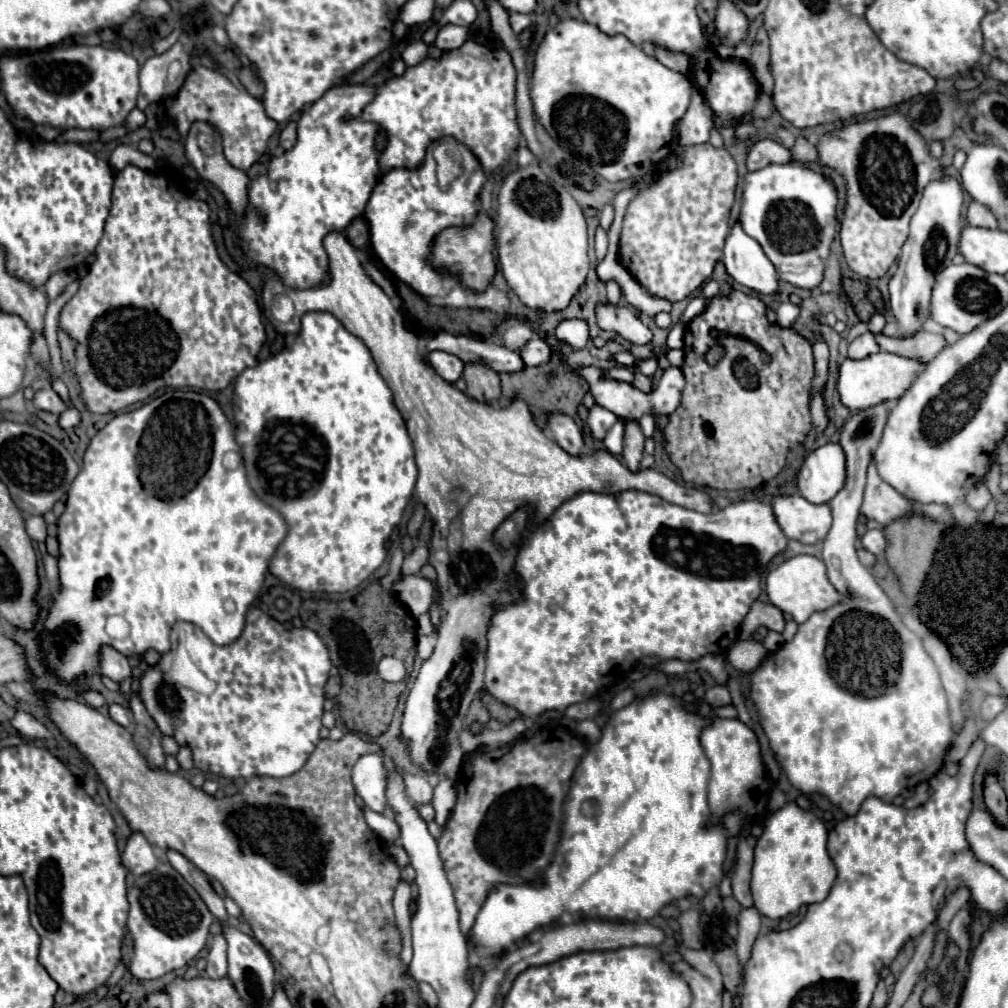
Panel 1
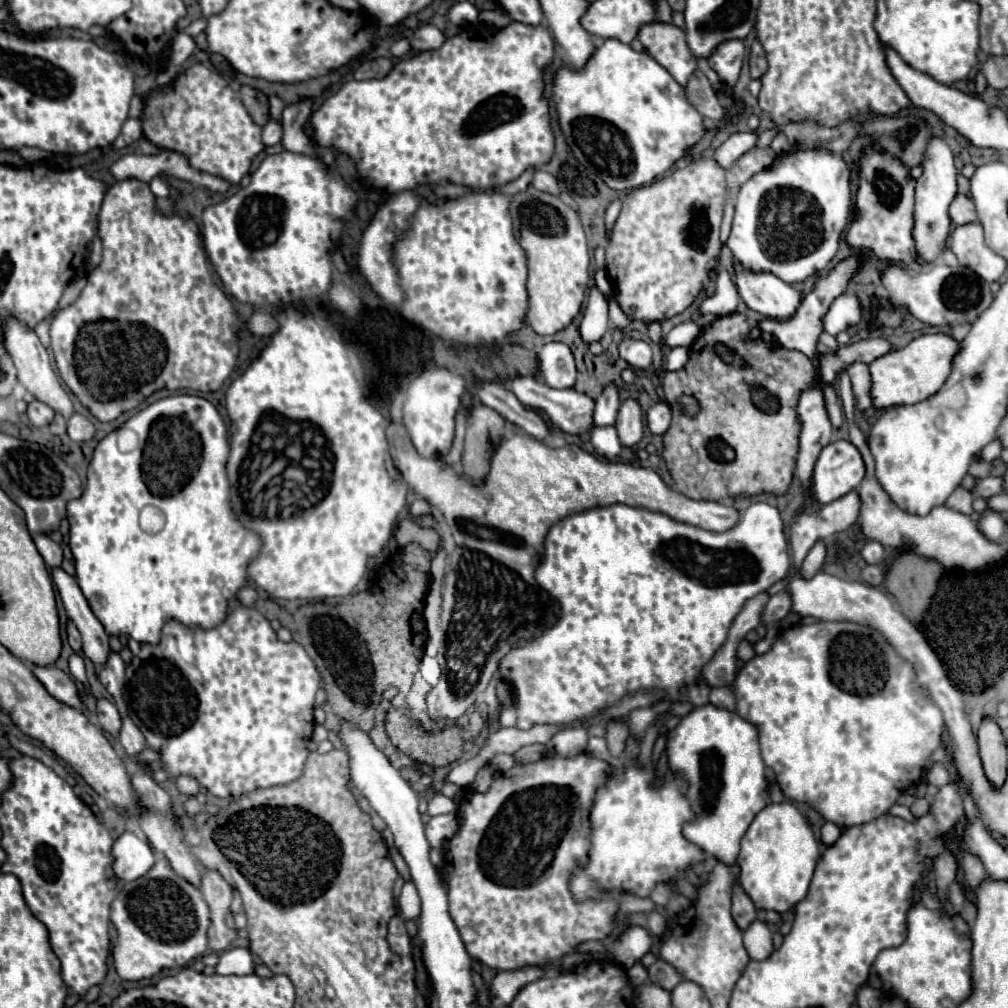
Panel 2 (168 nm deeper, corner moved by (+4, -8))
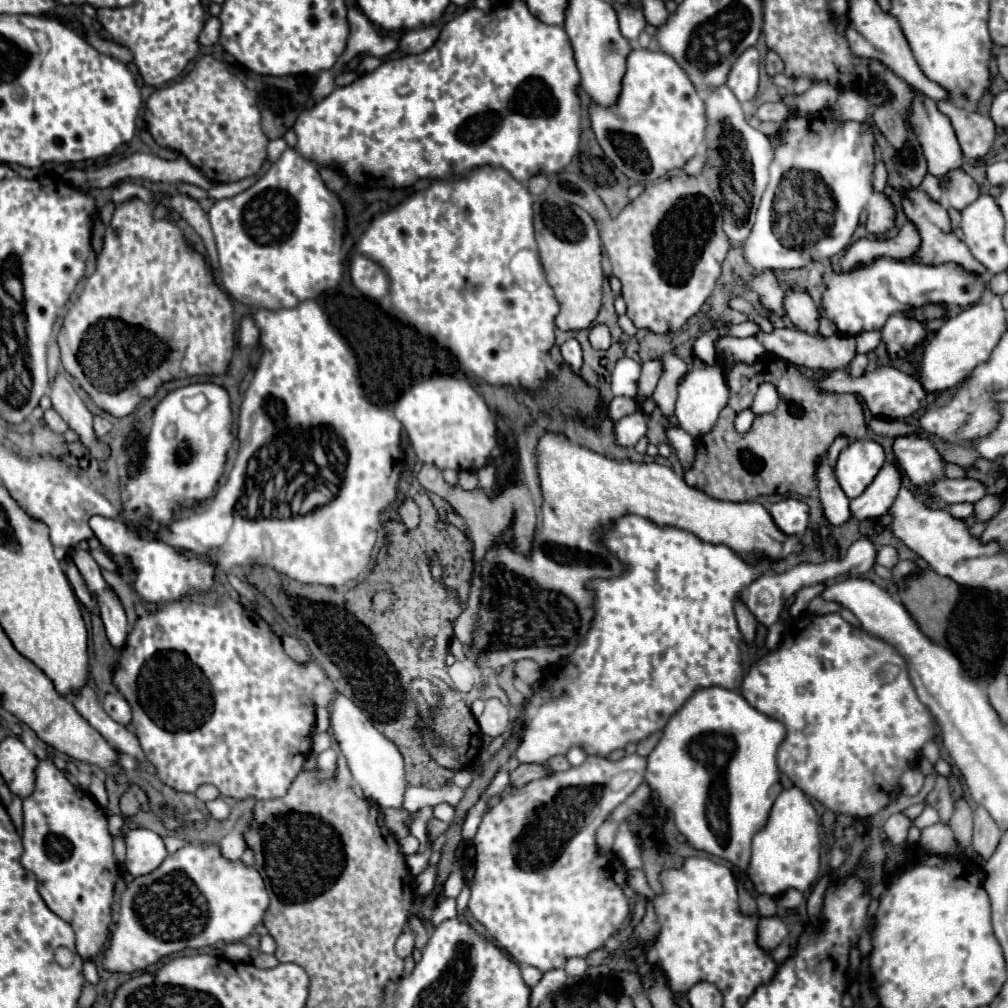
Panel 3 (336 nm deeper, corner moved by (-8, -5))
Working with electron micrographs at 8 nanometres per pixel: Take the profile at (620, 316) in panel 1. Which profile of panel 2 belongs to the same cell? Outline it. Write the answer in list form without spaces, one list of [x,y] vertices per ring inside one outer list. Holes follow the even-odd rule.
[[[624,338],[624,342],[620,344],[620,356],[634,370],[650,370],[652,368],[652,350],[644,340],[636,342],[636,340]]]

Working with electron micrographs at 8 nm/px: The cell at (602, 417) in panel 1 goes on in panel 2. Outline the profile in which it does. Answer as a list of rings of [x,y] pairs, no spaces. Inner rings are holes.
[[[614,382],[606,384],[602,394],[596,398],[594,408],[594,426],[610,426],[616,422],[616,414],[620,408],[620,396],[618,386]]]

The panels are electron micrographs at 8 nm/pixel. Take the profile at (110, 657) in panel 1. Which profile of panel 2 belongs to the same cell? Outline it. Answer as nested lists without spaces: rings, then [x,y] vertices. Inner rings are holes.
[[[62,568],[52,570],[52,578],[54,578],[54,584],[60,592],[62,602],[64,602],[68,618],[80,630],[84,656],[88,656],[96,666],[104,664],[108,658],[108,652],[110,652],[108,634],[104,632],[104,626],[100,624],[100,620],[90,610],[88,600],[84,598],[76,578],[66,574]]]

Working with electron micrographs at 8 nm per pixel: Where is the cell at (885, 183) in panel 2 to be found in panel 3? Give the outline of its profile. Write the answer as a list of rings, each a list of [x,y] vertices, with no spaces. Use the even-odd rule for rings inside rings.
[[[908,189],[904,191],[904,199],[902,199],[902,211],[906,215],[906,219],[910,223],[914,223],[918,235],[920,235],[920,247],[918,247],[918,257],[922,259],[922,263],[926,265],[942,265],[942,263],[956,263],[968,271],[974,273],[982,273],[986,271],[986,267],[982,263],[978,263],[972,253],[968,251],[966,243],[962,243],[950,229],[950,219],[948,219],[948,211],[934,201],[932,197],[928,197],[924,191],[920,189]]]

